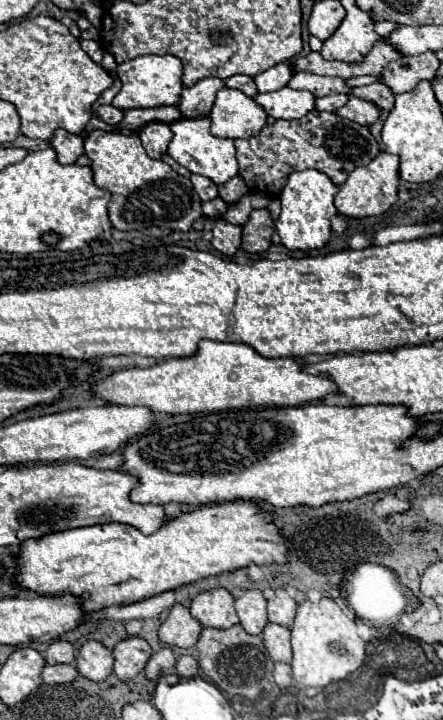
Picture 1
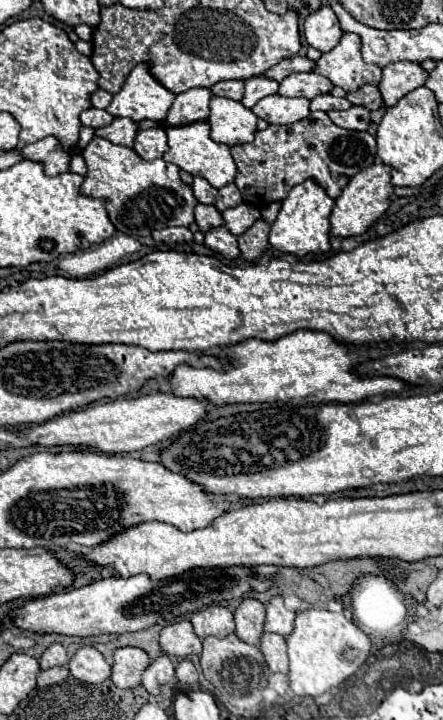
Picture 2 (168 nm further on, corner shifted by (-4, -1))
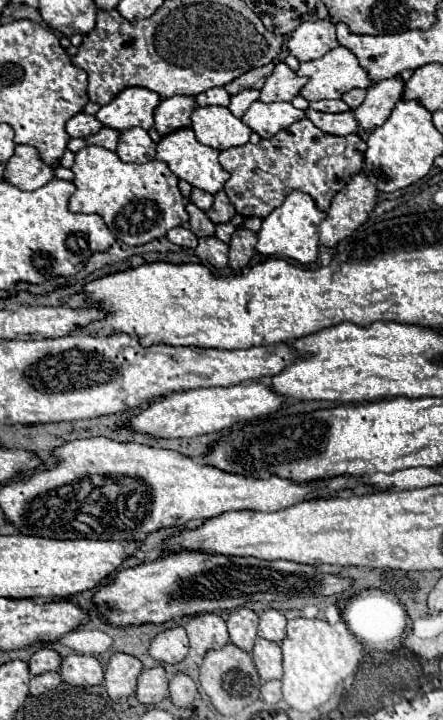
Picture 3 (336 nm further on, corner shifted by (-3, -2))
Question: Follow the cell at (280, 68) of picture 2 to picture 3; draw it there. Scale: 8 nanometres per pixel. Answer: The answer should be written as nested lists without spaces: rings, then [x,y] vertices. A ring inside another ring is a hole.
[[[269,63],[265,67],[257,67],[253,71],[247,71],[245,75],[233,79],[233,83],[225,85],[225,91],[229,91],[229,95],[237,95],[243,89],[261,89],[265,83],[265,77],[273,71],[275,63]]]

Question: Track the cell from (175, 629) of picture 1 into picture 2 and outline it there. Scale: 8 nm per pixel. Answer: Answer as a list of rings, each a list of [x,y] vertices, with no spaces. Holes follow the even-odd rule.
[[[190,620],[168,624],[160,632],[160,646],[166,654],[190,656],[202,652],[202,640],[194,634]]]

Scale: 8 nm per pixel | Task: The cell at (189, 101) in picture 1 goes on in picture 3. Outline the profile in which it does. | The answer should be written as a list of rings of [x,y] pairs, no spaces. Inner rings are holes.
[[[177,95],[177,97],[169,97],[165,101],[161,101],[153,113],[153,127],[155,131],[165,137],[177,129],[183,129],[183,127],[191,127],[191,113],[195,109],[195,101],[193,97],[183,97],[183,95]]]

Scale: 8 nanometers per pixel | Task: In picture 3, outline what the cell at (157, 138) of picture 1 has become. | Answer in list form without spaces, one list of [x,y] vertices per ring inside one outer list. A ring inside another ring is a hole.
[[[135,127],[121,131],[115,153],[125,163],[147,163],[155,159],[155,147],[157,145],[151,141],[149,133],[145,129]]]

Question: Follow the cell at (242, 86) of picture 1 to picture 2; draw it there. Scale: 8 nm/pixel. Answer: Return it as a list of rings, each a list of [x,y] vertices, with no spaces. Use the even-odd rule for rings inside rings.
[[[224,80],[212,86],[214,96],[226,96],[232,100],[242,100],[244,94],[244,82],[242,80]]]

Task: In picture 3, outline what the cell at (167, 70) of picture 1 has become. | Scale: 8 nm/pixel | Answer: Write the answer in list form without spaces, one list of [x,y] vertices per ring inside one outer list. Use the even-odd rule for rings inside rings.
[[[129,87],[121,91],[109,105],[103,105],[95,117],[109,129],[125,131],[131,127],[141,127],[149,131],[153,127],[153,111],[159,101],[159,95],[149,89]]]

